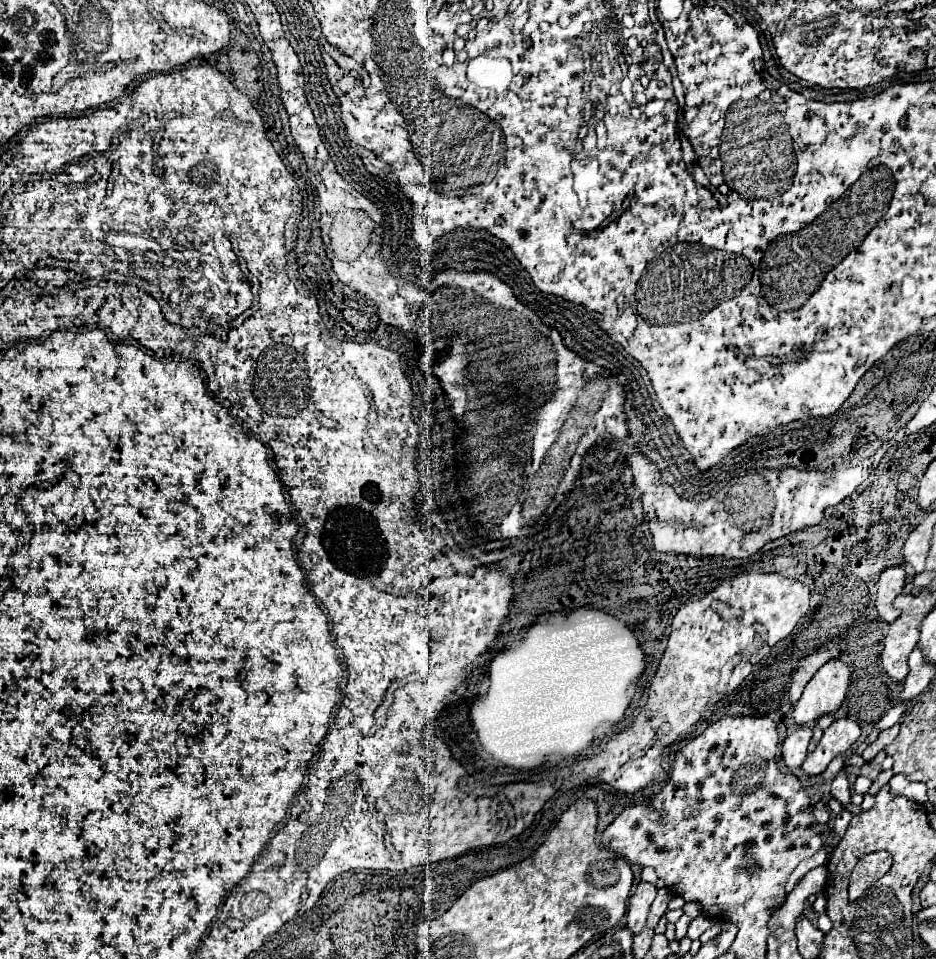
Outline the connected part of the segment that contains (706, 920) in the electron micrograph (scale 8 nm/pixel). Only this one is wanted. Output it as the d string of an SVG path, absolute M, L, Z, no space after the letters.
M699 914L697 918L693 918L693 922L689 924L689 932L687 932L687 938L691 940L697 940L707 928L713 926L713 918L709 918L707 914Z

